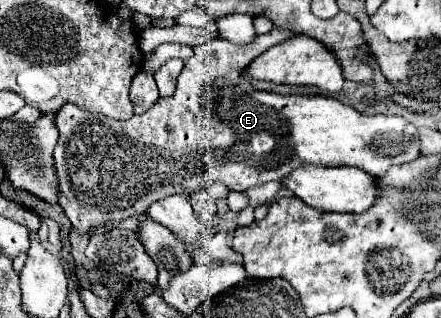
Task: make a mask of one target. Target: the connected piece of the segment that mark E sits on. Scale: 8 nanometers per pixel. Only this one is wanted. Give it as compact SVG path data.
M274 22L272 30L268 34L258 34L248 46L240 46L240 44L228 42L222 36L218 36L216 40L206 42L202 46L196 46L194 48L194 56L184 62L184 68L182 68L182 72L178 76L178 84L176 84L174 96L166 98L166 100L160 98L150 110L146 110L140 116L132 116L130 120L112 120L112 118L106 118L106 116L96 116L92 112L80 110L74 104L64 104L56 112L56 128L60 132L60 138L58 138L56 150L54 150L54 174L56 174L56 180L58 180L58 204L62 206L64 214L72 222L72 232L76 232L76 236L92 236L92 230L98 228L98 226L106 226L110 222L120 222L120 220L130 218L130 216L146 214L146 210L148 210L148 206L152 202L156 202L158 198L164 198L168 194L188 194L190 197L192 192L200 190L196 189L200 186L200 172L203 172L203 188L214 182L222 182L228 188L229 193L231 191L244 192L244 190L260 186L260 184L264 184L268 180L280 180L280 178L288 176L292 170L296 170L300 166L314 166L314 164L316 166L356 166L356 168L362 168L364 172L368 172L370 176L378 176L380 178L380 176L384 176L388 172L390 166L412 162L412 160L416 160L420 156L420 134L418 134L418 128L412 122L408 122L406 118L384 116L384 114L366 116L366 114L360 114L358 110L354 110L352 106L342 104L340 100L330 98L330 96L276 96L276 94L266 94L266 92L254 90L250 80L246 80L246 78L242 80L242 72L246 70L246 52L264 52L270 46L274 46L276 40L286 42L290 38L294 38L294 32L290 32L288 28L276 26L276 22Z

